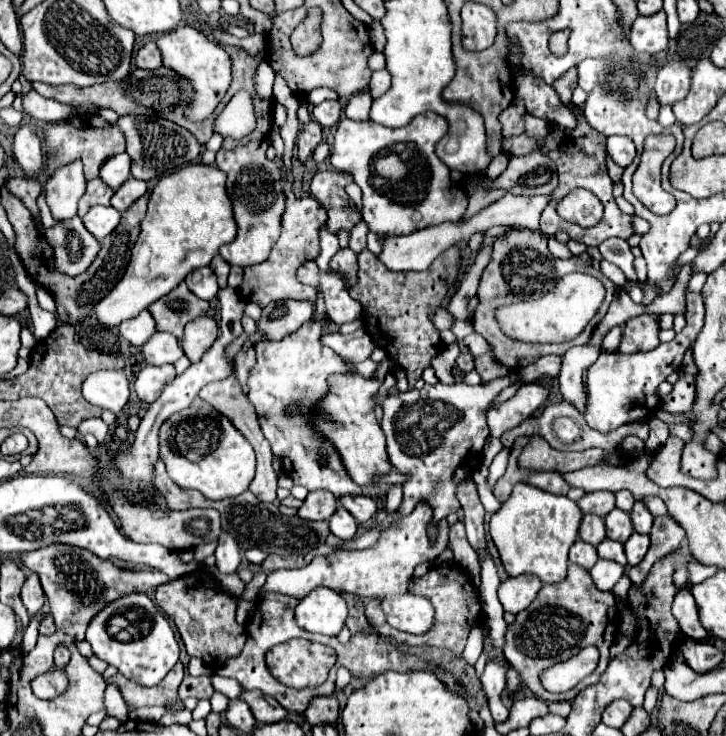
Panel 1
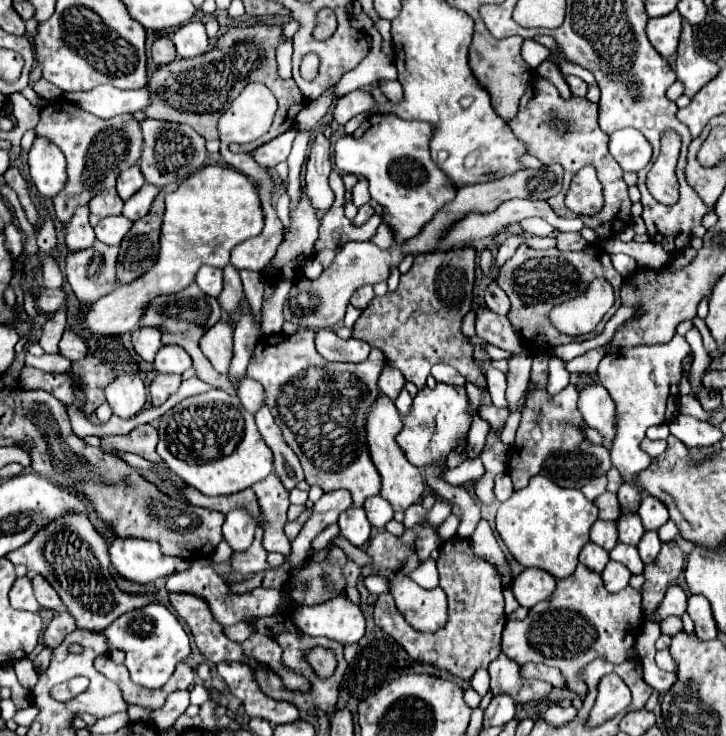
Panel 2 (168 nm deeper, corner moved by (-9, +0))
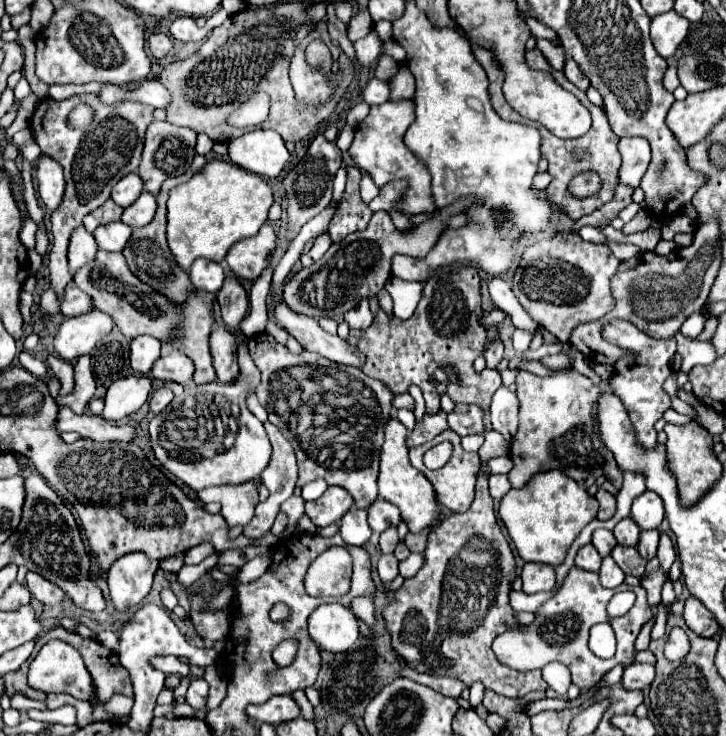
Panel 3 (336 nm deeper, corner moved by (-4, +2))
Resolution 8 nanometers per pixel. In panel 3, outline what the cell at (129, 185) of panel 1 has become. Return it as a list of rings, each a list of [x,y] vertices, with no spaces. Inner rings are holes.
[[[147,191],[141,193],[141,197],[123,211],[123,223],[127,223],[129,227],[145,227],[151,223],[153,215],[155,215],[155,209],[157,209],[157,203],[155,203],[155,197],[149,195]]]

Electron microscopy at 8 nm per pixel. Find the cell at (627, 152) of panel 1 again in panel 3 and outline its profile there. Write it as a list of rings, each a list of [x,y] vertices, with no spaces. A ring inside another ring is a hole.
[[[623,137],[619,151],[623,157],[619,167],[619,183],[637,189],[651,161],[651,147],[643,137]]]

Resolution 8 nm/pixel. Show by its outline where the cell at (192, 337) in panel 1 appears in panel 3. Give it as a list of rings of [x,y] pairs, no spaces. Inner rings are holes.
[[[223,325],[215,327],[211,333],[211,355],[217,379],[221,383],[229,383],[239,375],[237,355],[233,353],[237,353],[237,337],[229,333]]]

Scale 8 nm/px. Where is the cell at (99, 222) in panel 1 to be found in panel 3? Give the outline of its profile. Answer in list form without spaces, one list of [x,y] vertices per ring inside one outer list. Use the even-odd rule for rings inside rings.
[[[121,221],[101,225],[95,231],[95,241],[99,249],[105,249],[105,251],[123,251],[129,237],[131,237],[131,227]]]

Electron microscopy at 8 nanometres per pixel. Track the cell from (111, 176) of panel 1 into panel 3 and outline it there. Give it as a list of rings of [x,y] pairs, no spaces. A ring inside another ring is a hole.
[[[129,173],[129,175],[125,175],[125,177],[113,187],[111,199],[113,199],[119,207],[125,209],[125,207],[133,205],[133,203],[139,199],[141,191],[143,191],[143,181],[141,181],[141,177],[139,177],[137,173]]]

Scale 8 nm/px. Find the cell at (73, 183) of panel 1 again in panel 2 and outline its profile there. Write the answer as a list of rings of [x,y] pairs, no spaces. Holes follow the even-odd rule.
[[[78,205],[72,219],[66,223],[64,231],[66,231],[66,245],[70,251],[78,251],[78,249],[86,249],[94,243],[94,229],[88,221],[88,205]]]

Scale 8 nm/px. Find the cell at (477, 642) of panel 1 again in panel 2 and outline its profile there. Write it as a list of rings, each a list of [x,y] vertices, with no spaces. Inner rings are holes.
[[[478,669],[478,671],[474,673],[474,677],[470,679],[470,685],[472,685],[472,689],[474,689],[478,695],[486,695],[488,683],[490,683],[490,675],[488,675],[486,669]]]

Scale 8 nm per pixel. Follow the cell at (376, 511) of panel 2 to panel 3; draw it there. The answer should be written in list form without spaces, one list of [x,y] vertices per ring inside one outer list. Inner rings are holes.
[[[377,499],[367,509],[367,513],[369,513],[369,527],[377,533],[383,533],[385,529],[397,527],[401,523],[401,511],[385,499]]]

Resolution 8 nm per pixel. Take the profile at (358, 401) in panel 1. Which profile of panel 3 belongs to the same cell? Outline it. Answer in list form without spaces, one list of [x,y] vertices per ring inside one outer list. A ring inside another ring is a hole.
[[[391,419],[385,427],[385,443],[381,449],[381,473],[379,473],[379,495],[401,509],[401,517],[411,533],[421,533],[425,529],[435,531],[441,523],[441,509],[429,479],[409,463],[407,429],[397,419]]]

